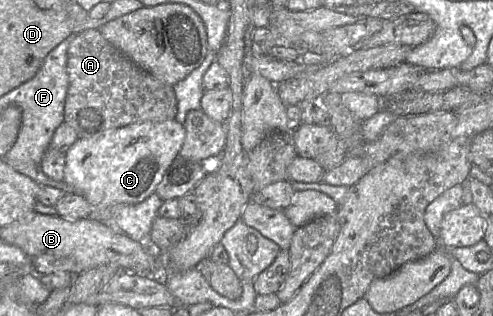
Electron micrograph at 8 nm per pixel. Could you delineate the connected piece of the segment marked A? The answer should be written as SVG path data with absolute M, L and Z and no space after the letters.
M88 29L75 34L75 37L70 42L67 51L67 74L69 79L69 85L64 102L64 121L75 130L75 132L78 135L78 139L90 138L93 136L103 134L108 130L124 127L138 122L162 122L166 120L175 120L177 114L177 99L175 96L174 87L161 82L153 75L151 75L149 72L139 67L130 58L121 53L116 47L114 47L110 42L108 42L97 29Z

